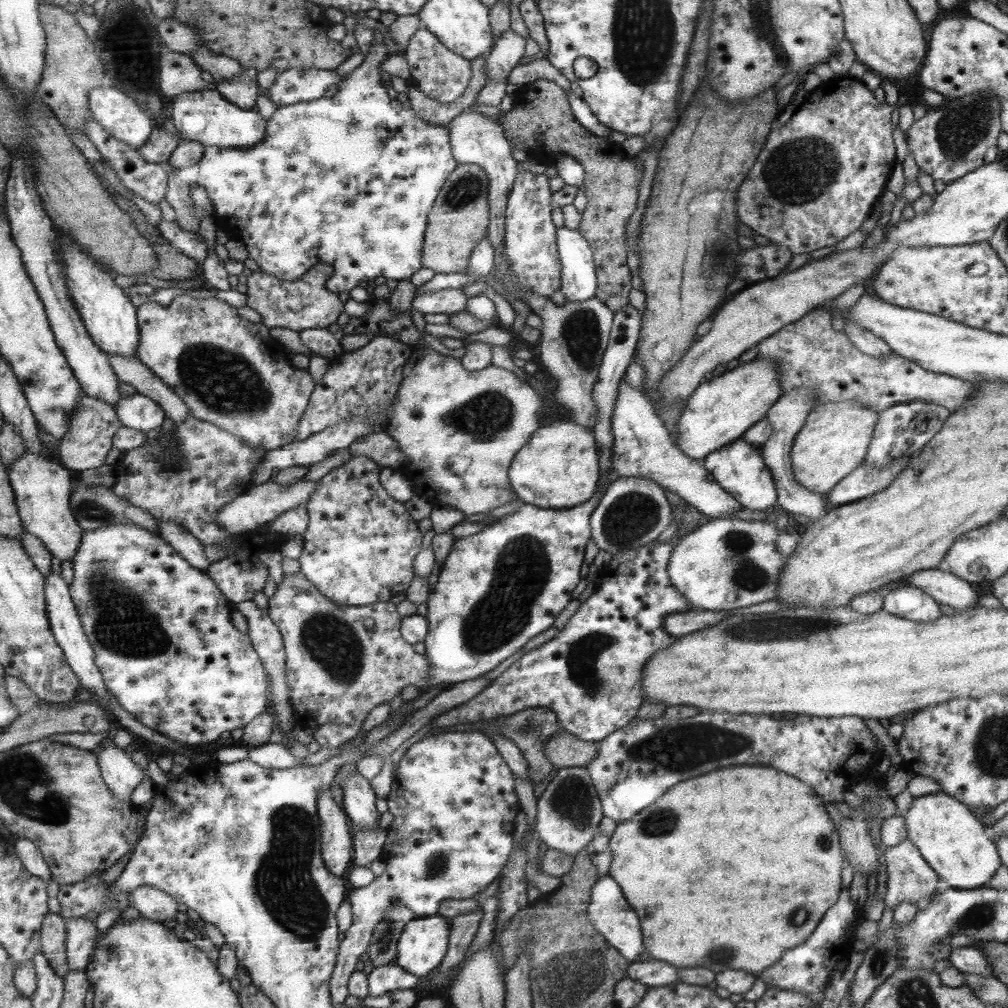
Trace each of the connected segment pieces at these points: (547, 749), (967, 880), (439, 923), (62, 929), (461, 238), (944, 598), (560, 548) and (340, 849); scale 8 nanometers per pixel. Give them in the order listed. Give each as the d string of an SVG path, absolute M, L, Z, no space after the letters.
M559 728L557 733L547 737L543 750L545 759L558 769L566 767L584 768L597 755L597 744L578 740L578 737Z
M943 791L913 799L911 807L901 815L907 838L913 841L923 860L938 874L945 887L971 890L987 885L999 868L998 848L985 836L985 828L961 801Z
M439 915L409 920L399 938L393 962L416 977L427 976L447 950L447 922Z
M61 914L47 915L42 926L41 951L61 977L65 977L70 972L70 964L67 961L67 936L67 919Z
M461 164L451 172L438 192L439 200L431 208L431 224L427 224L427 240L423 239L423 267L440 274L469 271L470 254L483 238L490 224L489 177L475 164Z
M931 568L929 570L922 570L911 574L911 576L903 576L901 584L907 582L908 586L920 588L927 595L934 597L939 604L943 606L950 606L956 611L975 610L977 608L977 597L979 592L975 590L972 583L967 582L950 573L944 568Z
M597 486L595 494L591 495L591 498L587 499L587 502L581 503L577 507L564 509L539 508L532 504L523 503L511 513L499 517L494 523L485 525L481 531L472 536L454 540L454 544L443 560L443 564L438 572L437 583L435 583L434 587L431 587L431 591L429 591L424 602L425 606L428 607L428 612L424 616L425 620L428 620L428 634L424 640L424 656L430 661L431 670L427 671L427 678L429 678L427 685L419 688L420 694L426 692L427 688L431 688L431 686L437 686L437 684L452 685L481 677L481 674L495 669L499 662L511 656L527 640L531 640L533 636L537 636L539 632L547 630L553 624L553 620L565 608L565 604L569 602L569 598L571 598L571 594L573 594L573 590L575 590L575 586L579 582L579 568L581 568L581 564L584 564L583 550L585 550L587 540L589 540L590 515L598 506L599 499L602 498L603 493L603 491L598 490Z
M329 786L319 788L317 803L318 820L322 822L322 860L331 874L347 874L351 862L351 829L342 808L337 806L329 793Z

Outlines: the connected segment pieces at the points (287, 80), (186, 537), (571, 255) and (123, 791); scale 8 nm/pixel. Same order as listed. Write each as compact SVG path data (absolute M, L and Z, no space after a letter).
M299 67L290 68L277 73L275 82L267 90L267 98L279 106L307 102L323 97L323 92L331 84L340 86L347 74L337 74L335 70L301 70Z
M159 520L158 527L160 538L179 556L182 556L189 566L193 566L195 570L203 573L207 571L210 565L209 560L203 553L203 545L194 536L191 536L185 528L181 528L169 520Z
M559 227L558 250L561 257L561 294L568 302L594 297L596 275L592 252L578 230Z
M113 741L99 742L94 752L98 756L98 764L102 770L103 779L107 787L115 794L119 801L131 803L131 794L141 782L142 770L131 760L130 754L117 748Z

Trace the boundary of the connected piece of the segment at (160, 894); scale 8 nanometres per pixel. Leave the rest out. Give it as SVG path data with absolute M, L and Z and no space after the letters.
M143 886L135 888L130 896L132 906L138 910L142 918L158 922L165 918L181 918L177 911L177 901L161 889Z

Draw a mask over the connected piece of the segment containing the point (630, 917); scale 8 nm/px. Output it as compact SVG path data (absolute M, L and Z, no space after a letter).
M599 876L598 883L591 890L590 906L587 913L593 926L602 933L602 936L630 962L646 961L647 950L641 944L641 932L639 932L639 920L627 900L623 898L622 890L619 890L618 882L611 876Z

